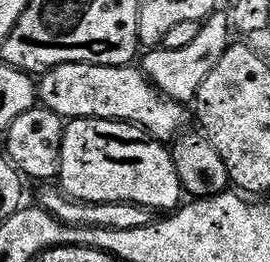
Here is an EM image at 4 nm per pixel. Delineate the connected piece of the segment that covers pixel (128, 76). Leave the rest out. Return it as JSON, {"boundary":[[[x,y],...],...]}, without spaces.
{"boundary":[[[61,63],[46,69],[37,81],[37,101],[57,116],[100,117],[139,125],[150,137],[164,143],[188,128],[189,109],[184,102],[164,97],[134,64],[98,65]]]}

